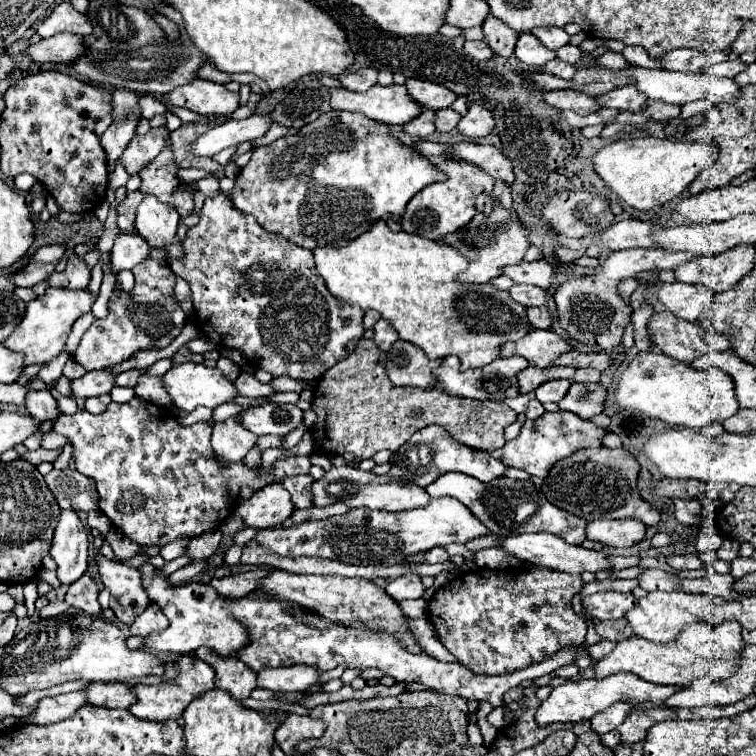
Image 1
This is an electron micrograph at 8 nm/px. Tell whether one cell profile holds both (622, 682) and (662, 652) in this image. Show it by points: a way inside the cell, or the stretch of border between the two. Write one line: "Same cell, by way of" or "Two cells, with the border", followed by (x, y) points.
Two cells, with the border (594, 678), (603, 679), (603, 677), (608, 677), (615, 673), (627, 672), (635, 674), (649, 683), (683, 687)

